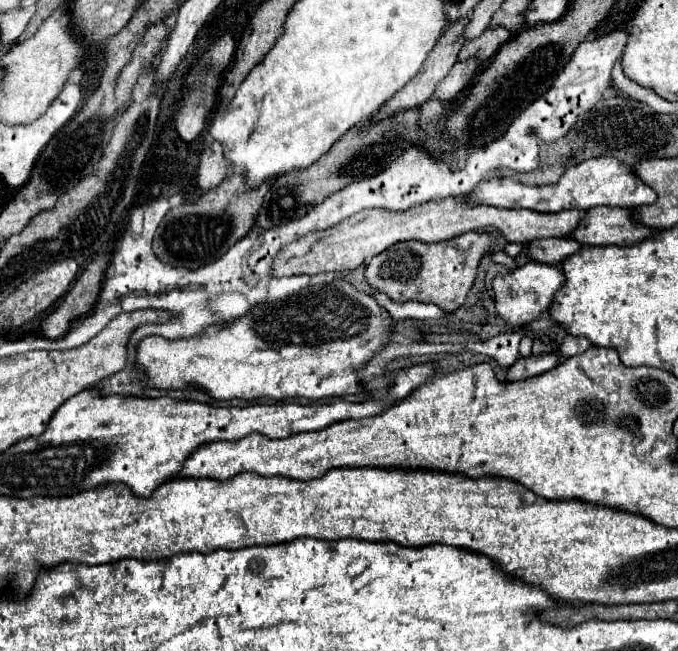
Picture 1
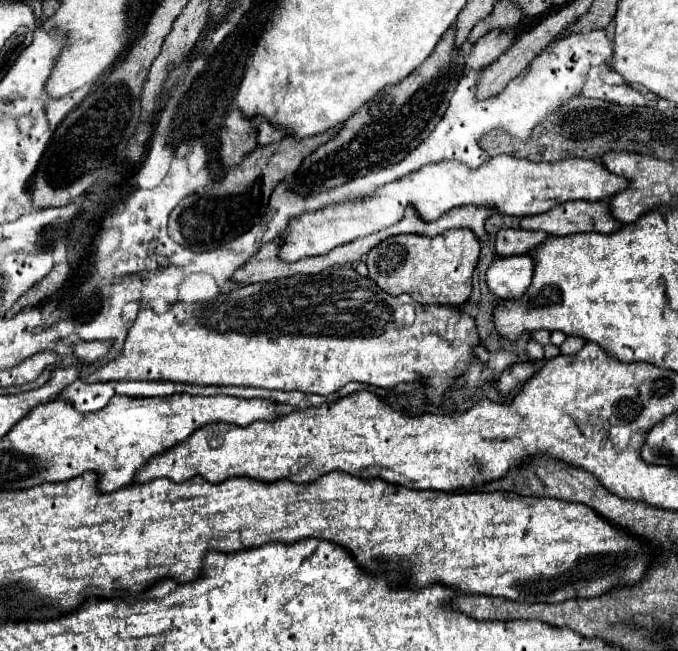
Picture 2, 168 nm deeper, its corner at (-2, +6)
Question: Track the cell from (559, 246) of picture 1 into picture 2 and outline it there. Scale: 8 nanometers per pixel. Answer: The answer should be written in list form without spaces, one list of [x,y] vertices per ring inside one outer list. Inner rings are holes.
[[[498,229],[494,251],[496,255],[524,255],[538,243],[546,241],[550,235],[542,231],[526,231],[526,229]]]

